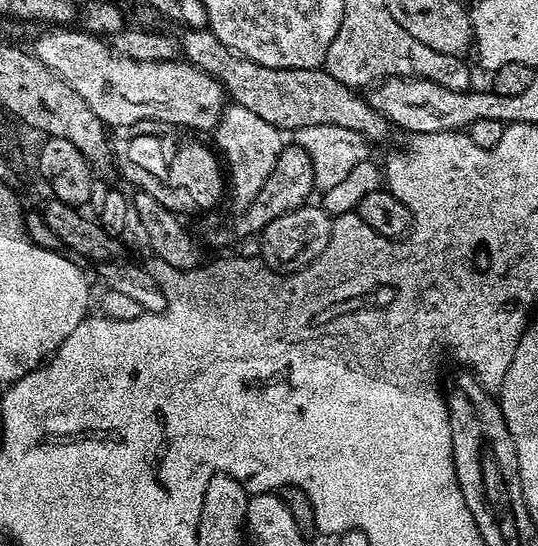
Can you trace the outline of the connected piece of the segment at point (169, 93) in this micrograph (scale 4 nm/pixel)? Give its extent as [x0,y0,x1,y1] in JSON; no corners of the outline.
[31,28,227,128]

